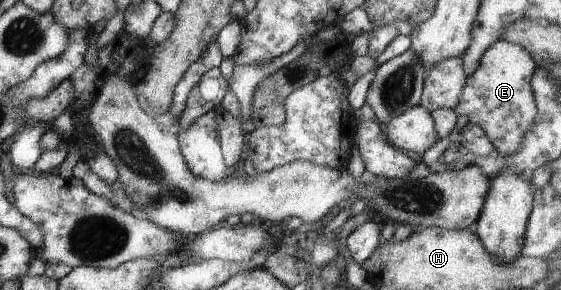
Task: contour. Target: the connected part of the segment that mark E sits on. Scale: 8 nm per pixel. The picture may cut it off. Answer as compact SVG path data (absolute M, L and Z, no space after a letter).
M501 39L495 41L481 55L477 70L465 81L453 111L456 115L466 115L469 123L479 126L501 155L513 155L521 149L523 135L537 117L537 105L531 88L534 71L535 61L523 47Z

